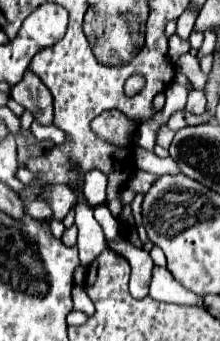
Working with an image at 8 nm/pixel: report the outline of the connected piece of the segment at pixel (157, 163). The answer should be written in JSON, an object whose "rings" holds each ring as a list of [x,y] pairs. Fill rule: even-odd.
{"rings":[[[146,152],[146,158],[137,158],[135,160],[136,169],[144,170],[149,173],[161,176],[164,174],[177,174],[179,172],[178,164],[173,158],[159,158],[153,152]]]}

